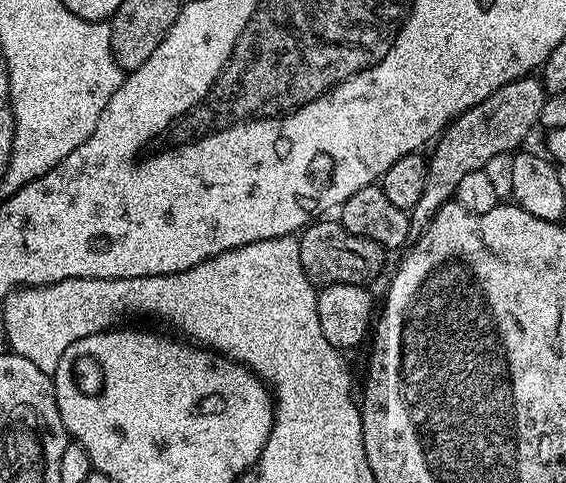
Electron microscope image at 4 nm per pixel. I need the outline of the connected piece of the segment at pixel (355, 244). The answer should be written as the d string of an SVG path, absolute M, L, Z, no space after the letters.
M322 218L317 222L306 225L302 229L300 235L298 236L298 245L300 246L300 266L304 266L304 274L308 274L308 278L314 283L315 286L325 286L327 284L361 284L363 286L369 285L371 282L369 280L374 280L382 272L382 267L386 264L386 256L388 256L387 249L382 248L376 242L372 242L368 238L360 238L356 234L349 232L342 223L337 219L326 220L330 218Z

